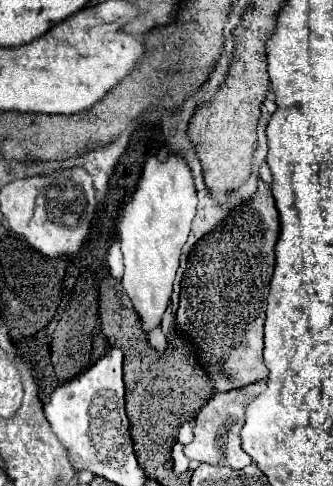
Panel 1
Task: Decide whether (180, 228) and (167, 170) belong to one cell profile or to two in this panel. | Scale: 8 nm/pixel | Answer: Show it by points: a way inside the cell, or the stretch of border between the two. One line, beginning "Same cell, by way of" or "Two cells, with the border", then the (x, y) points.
Same cell, by way of (184, 206), (171, 197)

